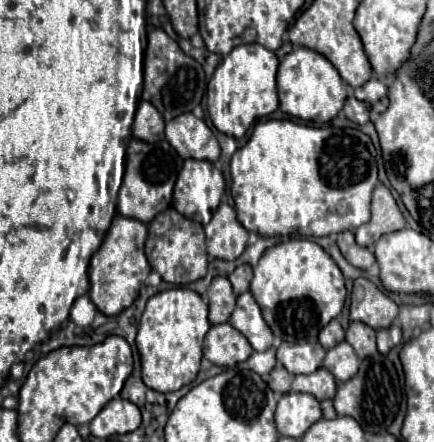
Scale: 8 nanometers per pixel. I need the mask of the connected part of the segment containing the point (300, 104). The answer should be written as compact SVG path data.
M297 48L289 52L277 70L277 94L279 108L295 118L313 124L325 124L337 116L347 98L347 86L341 80L337 68L319 52L309 48Z

